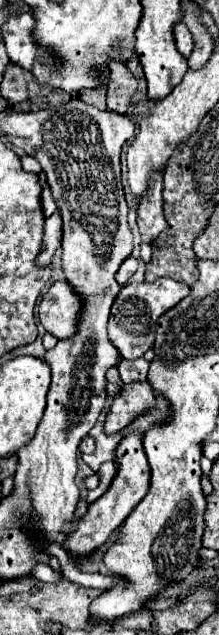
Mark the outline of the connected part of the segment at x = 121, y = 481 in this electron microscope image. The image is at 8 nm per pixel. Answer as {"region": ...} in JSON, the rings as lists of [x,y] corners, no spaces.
{"region":[[[139,433],[127,435],[121,445],[117,447],[117,477],[113,479],[111,487],[107,489],[107,493],[103,497],[99,497],[97,501],[93,501],[87,509],[87,513],[75,523],[75,529],[65,537],[65,541],[61,543],[61,547],[71,553],[73,559],[87,559],[91,557],[93,551],[97,551],[107,537],[127,519],[127,515],[133,511],[133,507],[137,507],[137,503],[147,495],[149,491],[149,481],[151,481],[151,471],[149,471],[149,463],[145,459],[145,451],[143,451],[143,441],[139,437]]]}

